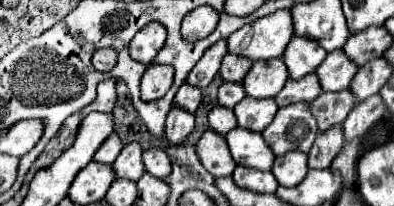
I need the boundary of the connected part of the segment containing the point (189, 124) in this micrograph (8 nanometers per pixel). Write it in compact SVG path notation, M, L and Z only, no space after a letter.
M173 107L167 115L167 125L165 125L165 139L171 145L183 145L187 135L193 131L193 115Z

